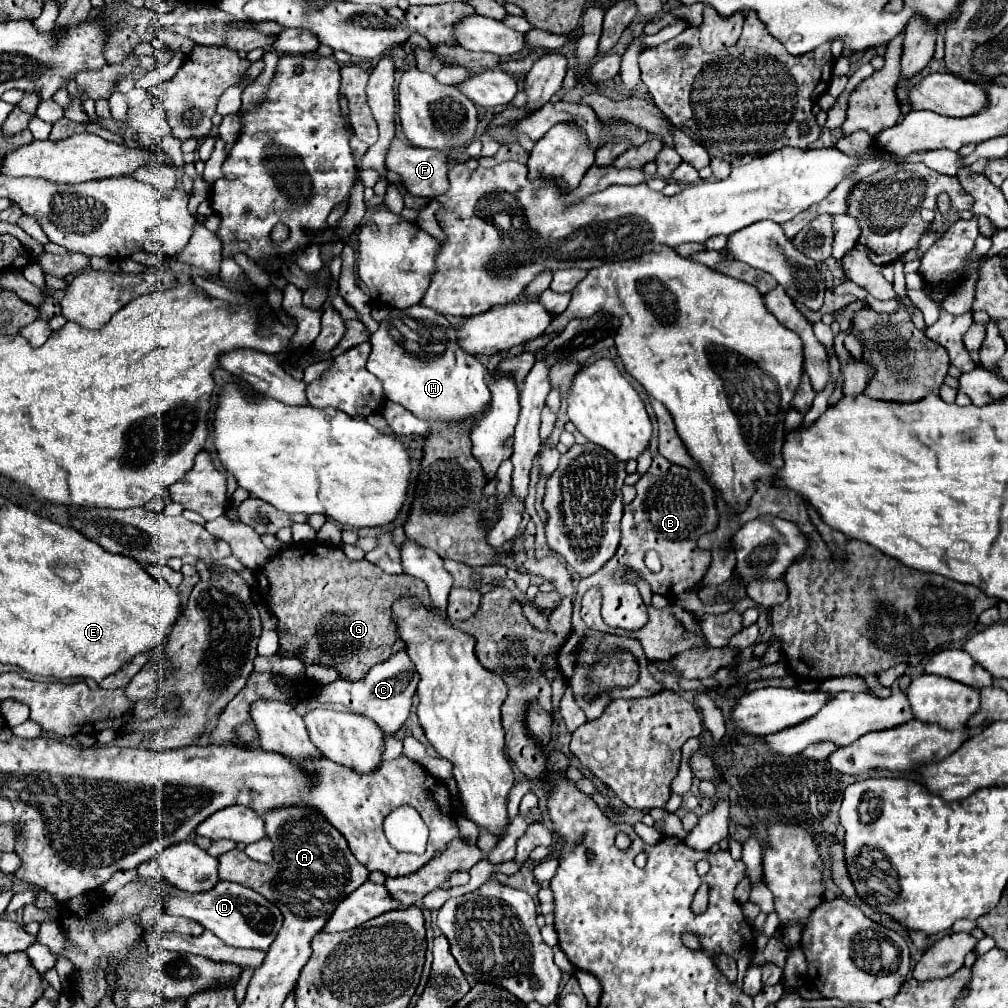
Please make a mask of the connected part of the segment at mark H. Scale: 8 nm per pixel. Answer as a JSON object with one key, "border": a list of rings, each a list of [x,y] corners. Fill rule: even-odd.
{"border":[[[420,304],[398,310],[394,308],[370,338],[372,352],[366,368],[382,382],[388,400],[404,406],[422,420],[464,420],[486,408],[490,402],[490,390],[484,380],[484,366],[478,356],[464,354],[456,342],[456,328],[438,312]]]}

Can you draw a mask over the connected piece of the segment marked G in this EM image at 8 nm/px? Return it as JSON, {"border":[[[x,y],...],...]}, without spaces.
{"border":[[[318,540],[298,542],[282,548],[258,574],[258,588],[274,616],[278,618],[278,636],[280,636],[280,654],[296,656],[306,666],[308,664],[326,664],[338,672],[342,680],[356,682],[368,674],[368,670],[392,654],[404,648],[404,642],[394,634],[392,620],[392,602],[406,594],[416,594],[426,606],[430,604],[428,588],[422,580],[404,574],[386,574],[380,566],[368,560],[348,560],[342,548],[326,546]]]}

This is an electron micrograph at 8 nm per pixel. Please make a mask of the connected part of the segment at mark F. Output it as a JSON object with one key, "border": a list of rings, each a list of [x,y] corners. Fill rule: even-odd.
{"border":[[[394,138],[386,154],[386,168],[400,174],[414,196],[438,196],[448,190],[448,158],[440,150],[416,148]]]}

